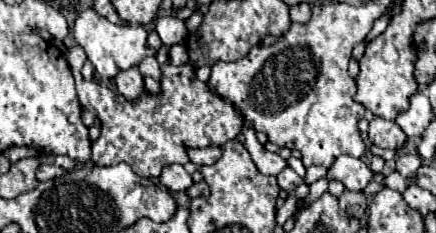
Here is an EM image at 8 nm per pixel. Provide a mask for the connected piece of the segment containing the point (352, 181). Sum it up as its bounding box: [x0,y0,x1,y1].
[327,154,373,190]

